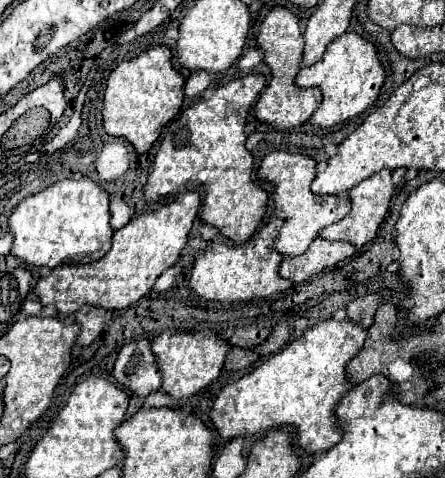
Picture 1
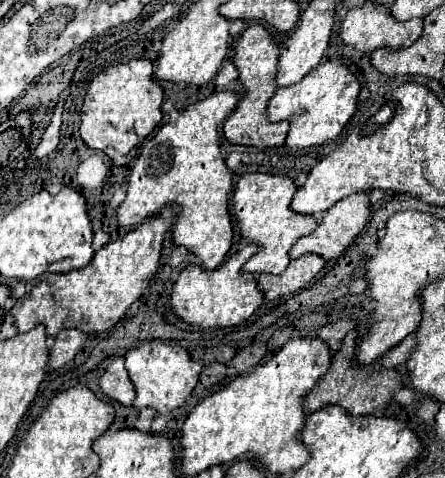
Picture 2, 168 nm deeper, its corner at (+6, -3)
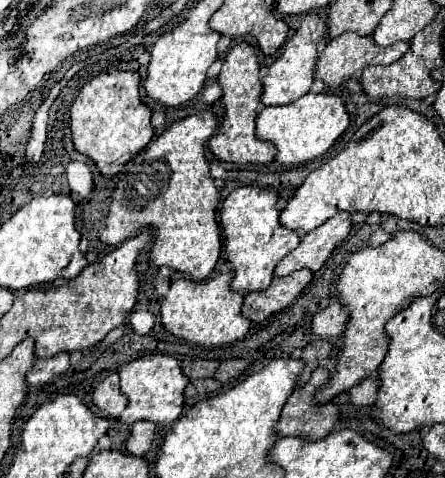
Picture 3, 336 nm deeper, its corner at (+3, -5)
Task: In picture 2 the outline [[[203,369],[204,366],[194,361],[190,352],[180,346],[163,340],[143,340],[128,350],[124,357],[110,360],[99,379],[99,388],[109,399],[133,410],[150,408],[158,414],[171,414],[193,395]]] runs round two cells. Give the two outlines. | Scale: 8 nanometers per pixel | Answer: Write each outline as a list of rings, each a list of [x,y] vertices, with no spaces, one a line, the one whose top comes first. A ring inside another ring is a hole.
[[[143,340],[128,350],[124,358],[126,374],[134,385],[135,396],[130,407],[133,410],[150,408],[158,414],[171,414],[179,409],[193,395],[200,372],[204,369],[201,363],[193,360],[190,352],[163,340]]]
[[[114,357],[99,379],[99,388],[113,401],[122,406],[130,406],[134,401],[134,385],[126,374],[125,358]]]

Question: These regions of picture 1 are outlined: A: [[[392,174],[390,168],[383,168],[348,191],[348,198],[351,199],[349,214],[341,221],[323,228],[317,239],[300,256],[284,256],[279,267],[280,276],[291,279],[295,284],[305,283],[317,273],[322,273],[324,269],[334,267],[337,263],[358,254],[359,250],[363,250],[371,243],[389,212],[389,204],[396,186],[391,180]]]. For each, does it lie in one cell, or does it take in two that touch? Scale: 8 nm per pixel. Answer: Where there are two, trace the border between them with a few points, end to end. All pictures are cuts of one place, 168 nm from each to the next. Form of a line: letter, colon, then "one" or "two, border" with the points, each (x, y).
A: two, border (318, 237), (347, 240), (359, 249)

